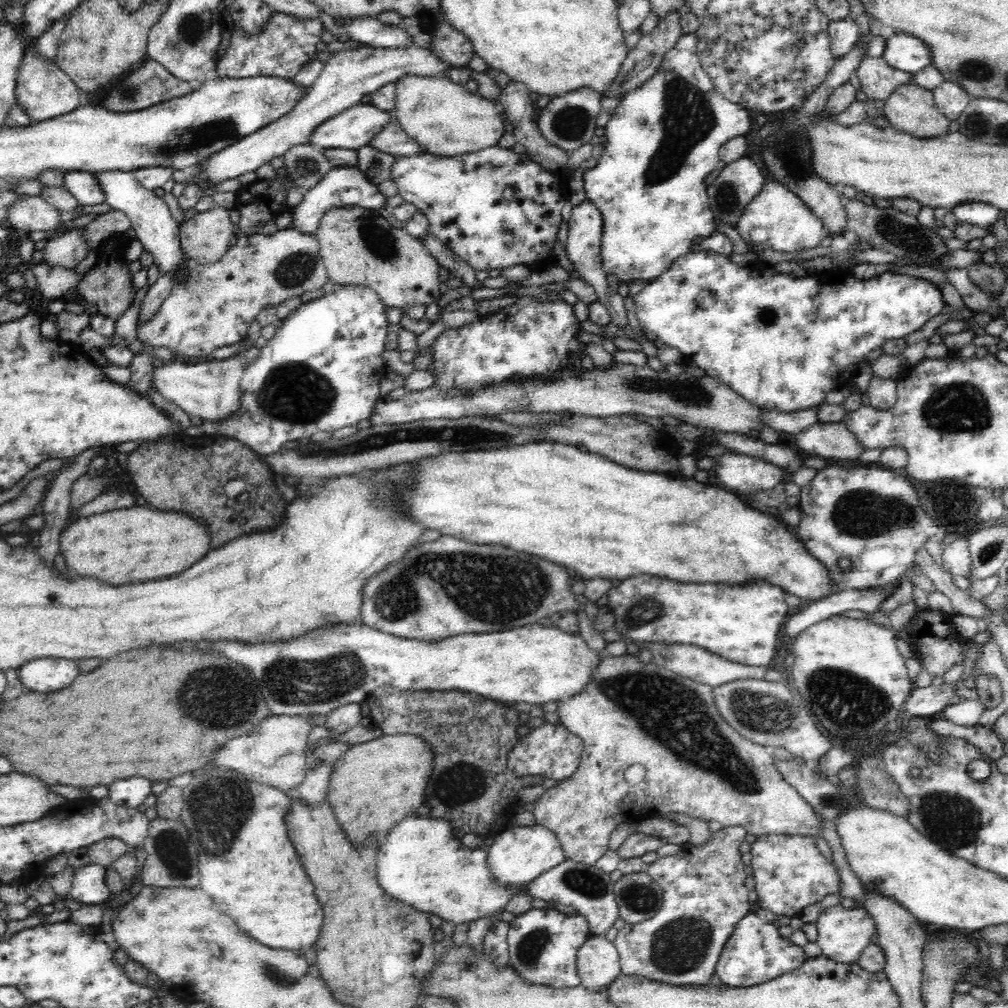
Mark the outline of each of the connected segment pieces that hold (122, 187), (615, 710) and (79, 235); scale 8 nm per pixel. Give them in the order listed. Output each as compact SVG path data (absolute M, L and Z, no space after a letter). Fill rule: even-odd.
M133 171L94 172L94 175L104 189L105 203L128 215L131 226L136 231L137 239L142 243L144 250L153 254L159 272L172 272L182 268L186 255L181 247L180 223L172 217L172 212L162 197L144 188L136 180Z
M605 654L584 690L557 703L560 724L583 740L585 751L574 774L558 786L548 788L529 808L536 824L554 832L568 860L592 866L609 849L608 840L618 824L666 812L716 821L723 827L742 826L748 835L756 837L780 834L823 837L823 817L796 788L784 781L775 766L774 747L763 747L738 734L720 716L711 686L652 662L644 663L637 655ZM634 764L644 766L646 774L632 786L624 776Z
M76 227L61 237L48 240L38 257L44 260L44 263L74 270L90 251L84 227Z

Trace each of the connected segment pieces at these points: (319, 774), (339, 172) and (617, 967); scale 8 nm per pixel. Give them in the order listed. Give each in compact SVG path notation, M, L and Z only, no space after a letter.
M318 761L315 769L307 771L306 779L301 786L298 786L288 796L306 803L308 807L314 807L320 802L325 802L328 794L330 774L334 772L336 761Z
M342 165L341 167L332 167L320 182L306 191L302 201L294 208L290 208L292 216L292 225L302 233L315 233L319 227L320 220L326 212L332 208L352 208L359 206L360 208L370 208L378 210L386 208L386 197L379 192L376 184L360 171L358 165Z
M593 935L577 952L577 971L581 978L581 984L590 991L605 990L607 984L621 972L621 960L618 949L613 942L608 941L604 935Z

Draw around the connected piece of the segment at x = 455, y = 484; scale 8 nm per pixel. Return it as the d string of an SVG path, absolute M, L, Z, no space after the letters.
M528 442L514 448L498 448L498 450L470 450L470 452L448 452L436 458L424 458L418 462L418 476L416 476L416 490L410 496L410 514L414 520L424 524L428 530L440 530L444 536L456 536L474 544L504 544L518 552L548 560L549 562L574 568L578 575L585 580L592 578L618 578L624 580L630 576L662 576L668 580L678 582L696 582L696 584L746 584L748 580L768 580L770 584L780 587L785 593L799 596L803 603L822 600L824 596L834 594L832 577L826 565L814 559L802 539L795 531L780 523L773 515L761 512L758 508L752 510L748 504L742 503L740 498L726 489L704 486L696 482L694 477L682 478L680 475L642 472L621 464L616 464L604 456L580 449L577 445L562 444L560 442Z

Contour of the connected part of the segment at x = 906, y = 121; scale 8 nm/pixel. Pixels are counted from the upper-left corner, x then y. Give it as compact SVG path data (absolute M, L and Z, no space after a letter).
M914 80L886 98L885 117L894 130L914 138L936 138L950 132L951 120L937 109L933 92L920 88Z

